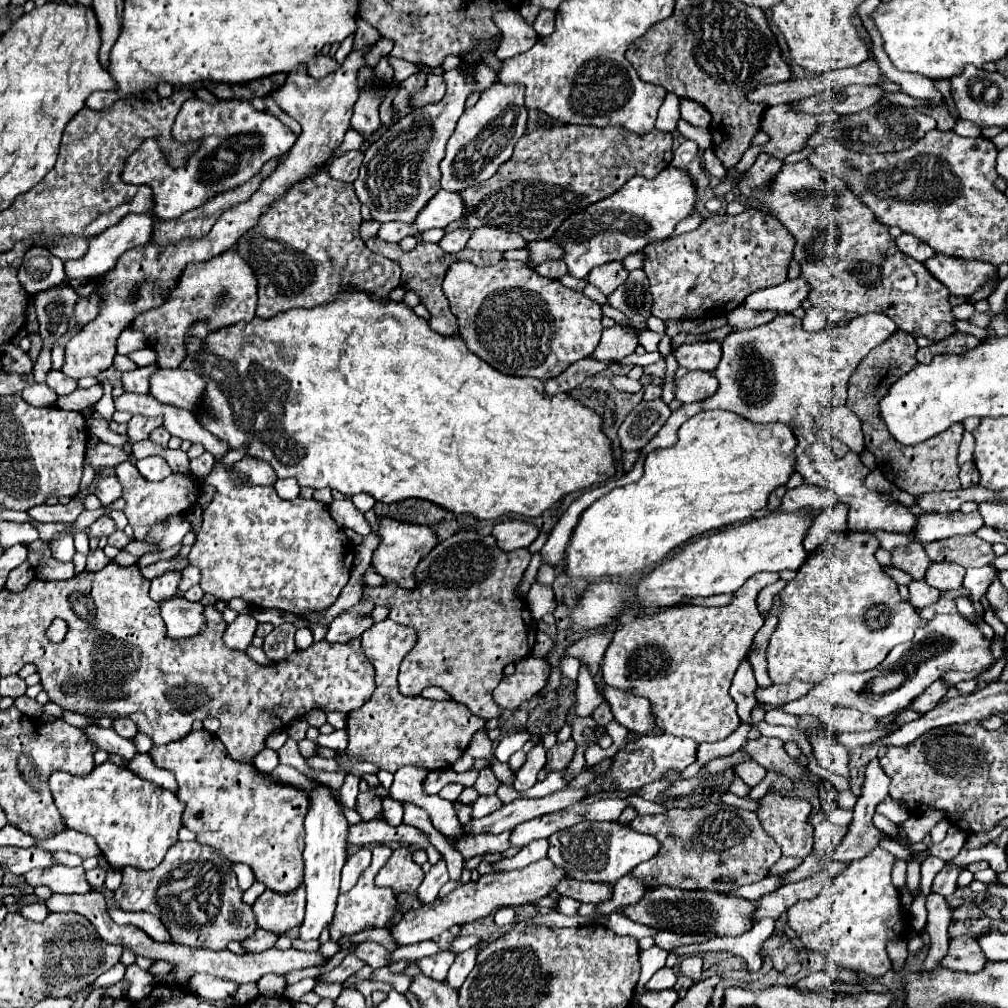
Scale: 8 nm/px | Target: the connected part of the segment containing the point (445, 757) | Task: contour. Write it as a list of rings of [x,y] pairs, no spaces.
[[[391,619],[375,623],[361,635],[363,651],[375,667],[377,689],[373,697],[361,707],[349,713],[349,757],[361,757],[363,761],[377,763],[381,769],[395,773],[401,765],[421,765],[429,771],[449,769],[467,749],[475,731],[485,725],[485,719],[469,713],[457,701],[433,701],[425,697],[405,697],[399,693],[397,676],[399,667],[417,641],[415,631],[401,627]]]

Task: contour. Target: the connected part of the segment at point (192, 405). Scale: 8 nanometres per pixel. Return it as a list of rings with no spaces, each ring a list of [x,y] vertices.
[[[157,369],[157,373],[151,375],[151,395],[157,401],[191,411],[199,421],[205,417],[203,393],[205,379],[197,375],[197,371]]]

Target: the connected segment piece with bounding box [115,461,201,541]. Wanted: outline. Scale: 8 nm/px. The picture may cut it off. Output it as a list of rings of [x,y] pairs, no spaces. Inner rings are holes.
[[[131,461],[119,463],[115,467],[117,479],[123,485],[122,497],[126,501],[125,508],[123,509],[129,525],[135,531],[135,539],[137,541],[145,541],[149,535],[149,527],[153,527],[153,523],[165,521],[171,515],[181,515],[181,513],[189,513],[193,509],[193,505],[199,499],[201,493],[201,483],[199,479],[195,479],[193,475],[179,475],[179,473],[171,473],[167,479],[151,483],[147,479],[143,479],[137,471],[137,467]]]

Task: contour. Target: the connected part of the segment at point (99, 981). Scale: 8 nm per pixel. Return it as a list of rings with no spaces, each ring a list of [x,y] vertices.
[[[121,962],[114,965],[111,969],[106,971],[105,973],[101,974],[93,983],[93,985],[89,986],[88,993],[91,991],[101,988],[101,987],[108,987],[124,978],[126,971],[126,966]]]

